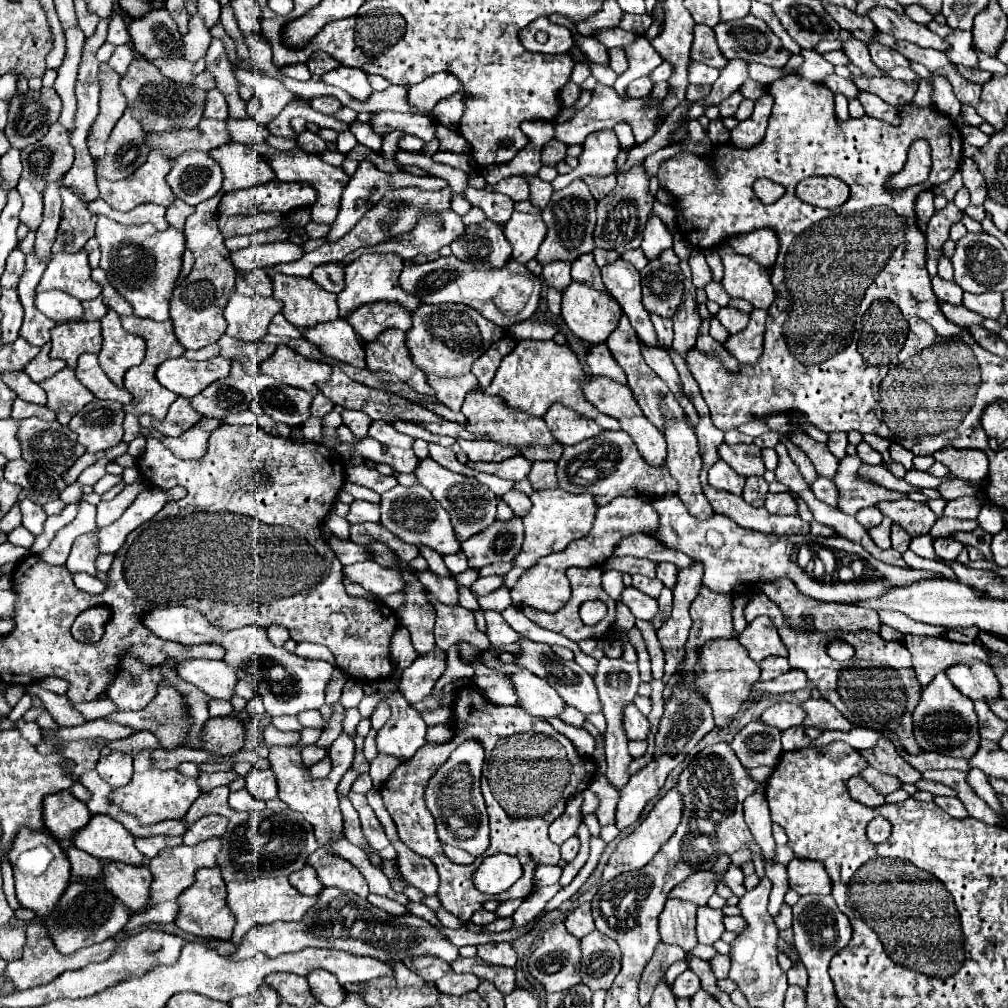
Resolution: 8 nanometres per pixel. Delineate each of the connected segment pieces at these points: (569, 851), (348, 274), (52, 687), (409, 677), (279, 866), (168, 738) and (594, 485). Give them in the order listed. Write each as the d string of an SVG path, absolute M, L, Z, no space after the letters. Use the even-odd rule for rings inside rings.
M571 836L569 840L565 840L561 844L561 858L563 860L571 862L577 856L577 852L579 852L579 836Z
M363 254L357 260L353 260L349 266L345 266L345 290L337 294L339 304L339 318L347 318L349 312L353 312L359 304L387 300L387 302L399 302L409 312L419 306L417 296L405 292L399 286L399 274L403 270L403 260L397 254Z
M45 678L45 680L41 680L39 682L45 690L49 690L51 692L55 692L55 694L66 694L67 692L67 682L65 680L61 680L61 678Z
M435 648L433 656L425 656L425 660L415 660L409 668L399 672L399 692L411 706L415 706L433 692L435 680L443 674L443 670L445 652Z
M219 786L211 790L209 796L201 796L193 806L189 808L185 822L195 822L205 814L223 814L229 816L227 832L221 838L223 850L219 854L219 868L223 872L225 882L229 880L251 880L257 876L289 876L291 872L297 872L305 866L305 860L309 854L313 854L319 844L315 842L313 828L305 824L305 818L299 812L293 812L289 808L281 812L263 810L263 812L235 812L227 804L229 788Z
M161 682L157 700L153 700L153 704L147 708L139 712L113 712L105 716L105 720L117 724L133 724L135 730L149 730L161 740L165 750L182 746L191 724L182 695L175 688L169 688L165 682Z
M603 430L599 436L583 440L573 446L565 446L561 460L557 462L559 486L567 492L591 492L599 506L617 496L661 496L677 494L677 482L669 474L667 466L651 466L637 452L637 446L621 430Z

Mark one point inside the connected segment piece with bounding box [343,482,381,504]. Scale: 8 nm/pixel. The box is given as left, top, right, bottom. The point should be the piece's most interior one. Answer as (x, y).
(360, 492)

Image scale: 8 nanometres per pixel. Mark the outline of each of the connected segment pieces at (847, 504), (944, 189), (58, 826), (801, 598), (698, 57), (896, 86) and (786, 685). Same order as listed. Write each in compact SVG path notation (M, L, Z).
M845 456L839 462L839 470L833 478L833 482L837 486L837 492L839 492L837 508L841 512L845 512L849 516L855 516L859 510L863 510L867 506L875 506L881 500L907 498L907 494L885 490L877 484L859 480L857 478L857 468L859 468L859 456Z
M957 172L949 182L933 188L933 194L941 194L941 196L945 196L947 200L953 200L955 194L957 194L961 188L963 188L963 180L961 180L961 174Z
M67 790L47 796L43 812L45 812L45 828L63 846L71 844L75 834L81 828L85 828L91 820L91 812L87 810L87 806L81 800L73 798Z
M777 578L777 580L771 580L769 584L763 584L761 588L769 600L773 600L783 612L785 616L789 618L789 622L793 624L793 628L801 628L801 630L847 630L847 632L855 632L855 630L861 630L861 628L869 628L873 632L879 632L879 616L875 610L871 608L863 608L863 606L855 606L855 604L837 604L837 602L819 602L819 600L813 600L805 594L801 594L795 584L789 580L789 578Z
M697 24L693 28L693 44L691 44L691 60L695 62L703 62L711 68L723 68L727 64L727 60L721 56L717 42L715 42L715 34L713 28Z
M852 76L851 80L857 84L859 90L873 92L873 94L881 96L891 106L907 104L909 100L913 100L913 96L917 92L917 86L919 86L919 80L903 82L903 80L893 80L893 78L887 76L874 78Z
M789 670L785 674L781 674L775 680L769 682L757 682L755 688L765 690L765 692L773 692L773 694L783 694L783 692L795 692L807 686L807 676L803 670Z

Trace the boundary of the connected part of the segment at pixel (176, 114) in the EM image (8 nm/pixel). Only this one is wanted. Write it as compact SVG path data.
M137 58L131 62L129 72L121 78L121 92L125 94L133 116L141 120L141 126L145 128L145 132L173 132L183 128L191 130L203 118L203 110L207 102L205 90L165 78L155 64L143 58Z

